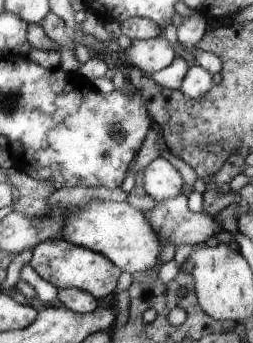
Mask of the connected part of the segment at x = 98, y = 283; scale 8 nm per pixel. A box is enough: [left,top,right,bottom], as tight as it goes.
[30,240,121,299]

